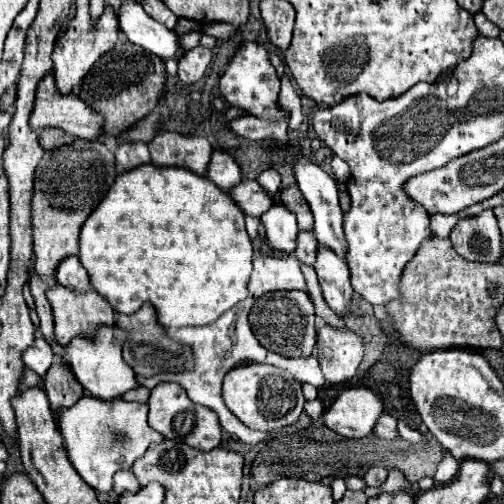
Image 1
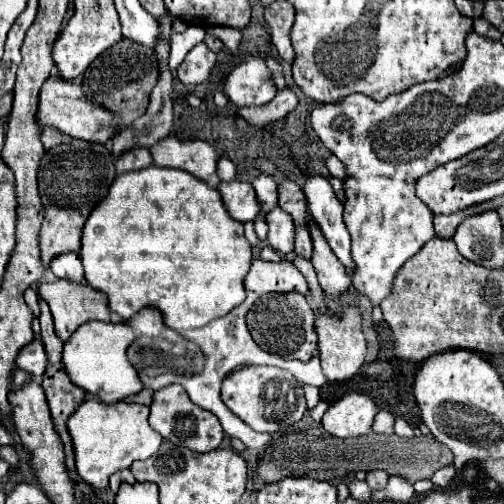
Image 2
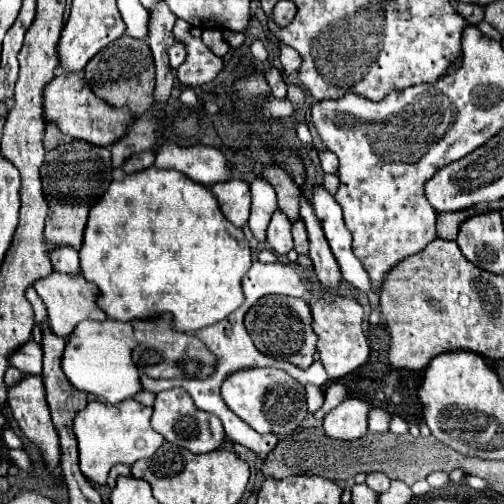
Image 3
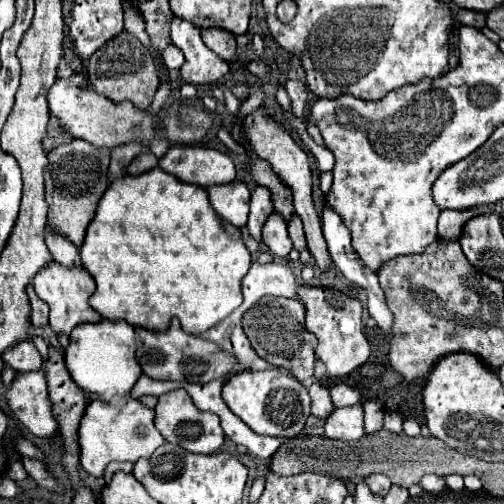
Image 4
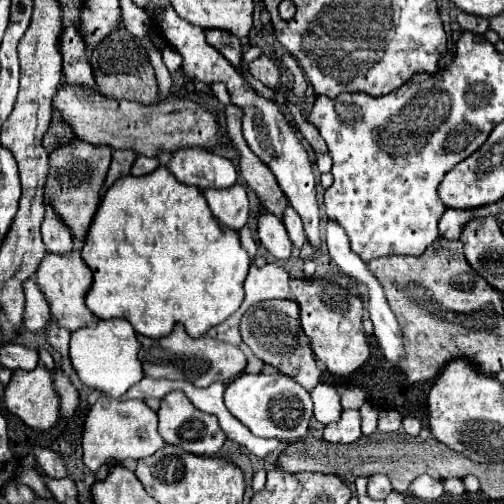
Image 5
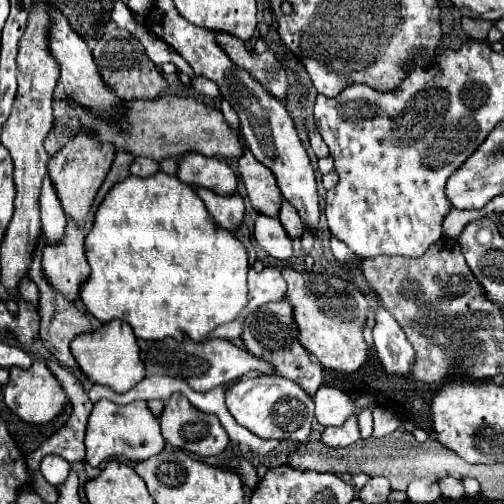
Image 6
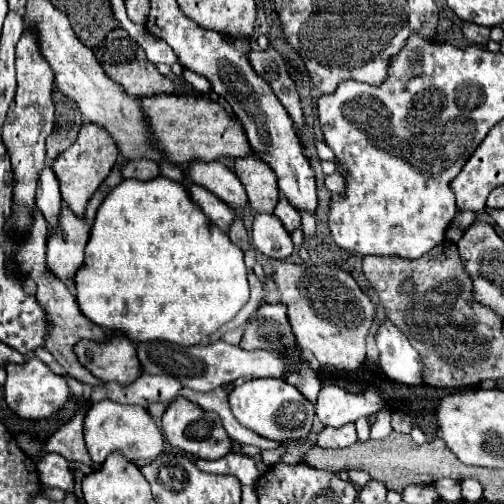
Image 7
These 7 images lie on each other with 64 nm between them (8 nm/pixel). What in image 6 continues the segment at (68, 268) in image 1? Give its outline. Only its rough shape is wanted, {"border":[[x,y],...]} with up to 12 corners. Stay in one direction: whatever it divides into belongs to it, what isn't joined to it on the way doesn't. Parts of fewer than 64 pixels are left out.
{"border":[[48,176],[42,184],[40,212],[46,244],[60,242],[66,216]]}

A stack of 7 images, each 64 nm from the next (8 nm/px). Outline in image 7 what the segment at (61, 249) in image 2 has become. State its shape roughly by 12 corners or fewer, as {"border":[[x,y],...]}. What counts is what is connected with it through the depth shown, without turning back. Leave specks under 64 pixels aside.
{"border":[[84,124],[52,162],[62,200],[84,218],[118,162],[102,126]]}

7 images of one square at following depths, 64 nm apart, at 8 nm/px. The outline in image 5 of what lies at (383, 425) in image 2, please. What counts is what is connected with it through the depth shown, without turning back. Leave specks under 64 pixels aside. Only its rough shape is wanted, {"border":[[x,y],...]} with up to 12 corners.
{"border":[[372,402],[360,408],[362,434],[378,428],[378,408]]}

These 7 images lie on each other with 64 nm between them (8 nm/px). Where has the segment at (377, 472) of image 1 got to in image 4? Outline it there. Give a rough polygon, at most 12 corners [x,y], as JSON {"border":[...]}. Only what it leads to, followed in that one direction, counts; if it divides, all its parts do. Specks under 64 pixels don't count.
{"border":[[370,474],[366,484],[380,496],[388,494],[392,482],[384,474]]}

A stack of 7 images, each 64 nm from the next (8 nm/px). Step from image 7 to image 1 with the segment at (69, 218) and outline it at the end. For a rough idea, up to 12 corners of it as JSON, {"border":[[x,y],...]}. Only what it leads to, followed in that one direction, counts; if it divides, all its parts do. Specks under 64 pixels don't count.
{"border":[[48,288],[54,340],[68,346],[114,326],[114,310],[96,290]]}

